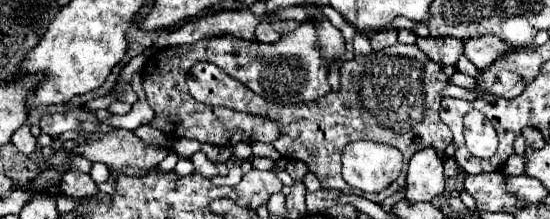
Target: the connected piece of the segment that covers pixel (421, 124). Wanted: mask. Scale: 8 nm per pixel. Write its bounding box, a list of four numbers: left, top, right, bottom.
[186,43,452,193]

